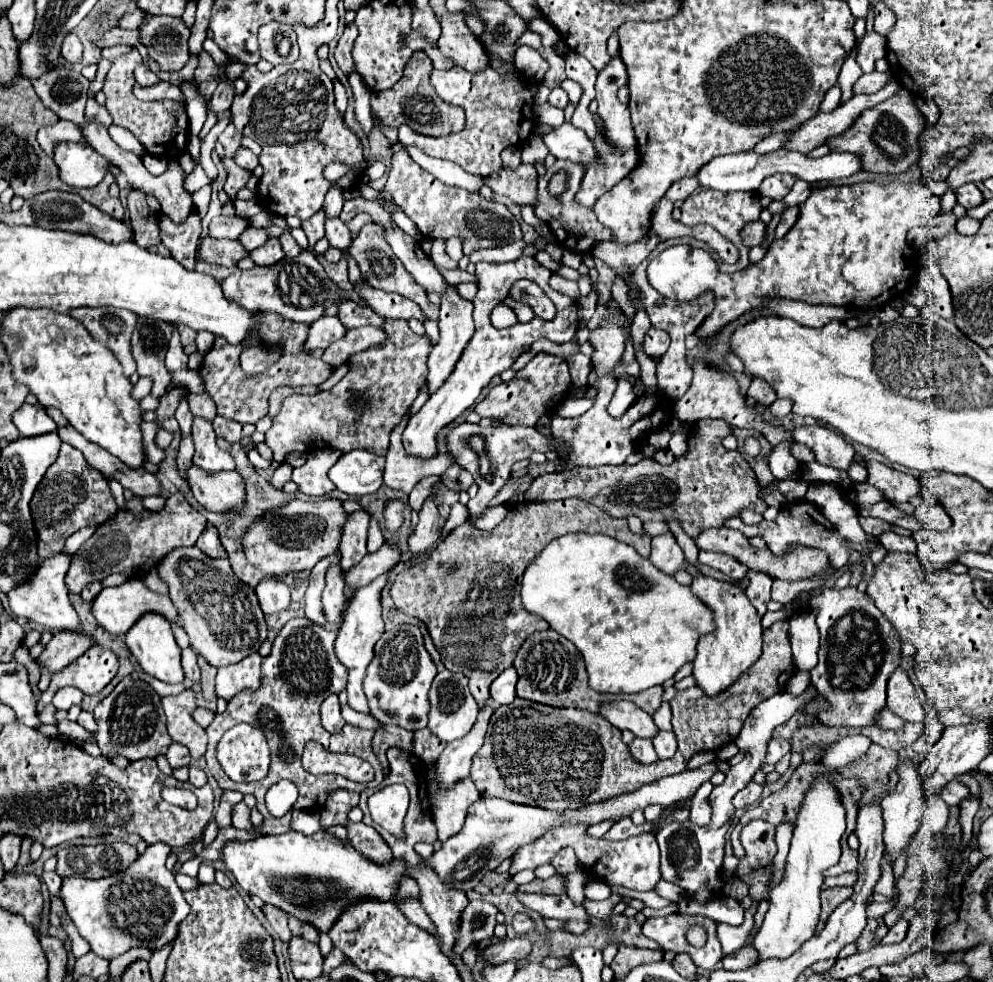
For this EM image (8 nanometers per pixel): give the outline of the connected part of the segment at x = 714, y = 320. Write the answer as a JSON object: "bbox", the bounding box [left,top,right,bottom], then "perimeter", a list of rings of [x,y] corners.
{"bbox":[648,181,940,339],"perimeter":[[[918,181],[912,185],[894,183],[860,183],[860,185],[828,185],[812,189],[810,197],[798,205],[800,215],[794,227],[782,237],[776,239],[762,261],[750,263],[746,269],[726,275],[720,273],[712,256],[703,249],[691,248],[688,245],[674,245],[662,251],[648,265],[648,279],[656,291],[670,299],[692,301],[702,295],[706,289],[714,291],[716,307],[708,319],[698,327],[696,335],[706,339],[720,331],[726,323],[734,321],[742,313],[760,307],[764,297],[786,297],[804,301],[810,305],[854,305],[858,309],[874,309],[884,303],[898,299],[908,283],[911,283],[912,269],[917,260],[912,260],[916,252],[906,243],[906,233],[912,227],[922,225],[922,217],[936,217],[940,213],[940,197],[932,195],[930,189]]]}

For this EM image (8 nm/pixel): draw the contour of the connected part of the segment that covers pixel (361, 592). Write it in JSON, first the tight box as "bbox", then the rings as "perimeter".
{"bbox":[334,571,390,713],"perimeter":[[[386,571],[384,575],[380,575],[378,579],[374,579],[370,585],[360,587],[354,591],[354,595],[350,597],[344,613],[342,613],[342,627],[338,631],[338,637],[334,641],[334,649],[336,649],[336,657],[338,661],[348,667],[348,705],[356,711],[368,713],[368,703],[362,691],[362,679],[366,673],[368,663],[374,657],[374,645],[376,641],[382,637],[384,633],[384,619],[382,619],[382,589],[388,581],[390,571]]]}

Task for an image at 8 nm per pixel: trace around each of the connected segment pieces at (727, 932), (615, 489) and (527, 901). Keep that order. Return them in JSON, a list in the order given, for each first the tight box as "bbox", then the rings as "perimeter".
[{"bbox":[716,903,758,955],"perimeter":[[[752,903],[750,911],[746,911],[744,923],[738,925],[738,927],[732,927],[732,925],[726,925],[726,923],[718,923],[716,935],[721,942],[724,955],[734,953],[738,947],[742,947],[742,945],[746,943],[746,937],[748,937],[748,933],[750,933],[752,927],[754,927],[754,919],[752,919],[752,917],[754,917],[756,905],[758,905],[758,903]]]},{"bbox":[524,419,766,537],"perimeter":[[[700,419],[692,424],[688,436],[688,455],[672,465],[660,465],[654,459],[642,459],[636,465],[600,465],[574,467],[562,473],[546,473],[532,481],[524,493],[526,501],[556,501],[566,497],[584,499],[608,515],[626,519],[628,515],[646,521],[678,521],[686,535],[696,537],[702,529],[722,527],[726,519],[738,517],[750,509],[764,513],[766,505],[758,497],[758,481],[754,469],[740,455],[722,445],[722,439],[732,435],[734,427],[724,419]]]},{"bbox":[514,891,590,919],"perimeter":[[[514,891],[514,897],[528,909],[538,911],[544,917],[556,919],[590,919],[582,905],[574,905],[568,895],[544,895],[544,893],[526,893]]]}]

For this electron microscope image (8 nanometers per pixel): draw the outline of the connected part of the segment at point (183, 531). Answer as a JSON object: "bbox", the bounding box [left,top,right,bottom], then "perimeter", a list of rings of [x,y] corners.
{"bbox":[66,495,206,593],"perimeter":[[[184,495],[170,497],[166,501],[166,507],[160,513],[150,513],[142,505],[140,497],[126,501],[126,507],[134,507],[134,511],[118,509],[114,517],[98,525],[96,533],[72,557],[72,563],[66,575],[66,587],[70,593],[80,593],[84,585],[92,581],[102,581],[110,573],[122,573],[128,579],[142,579],[172,549],[182,547],[182,545],[194,545],[206,527],[204,515],[198,513],[184,499]]]}

